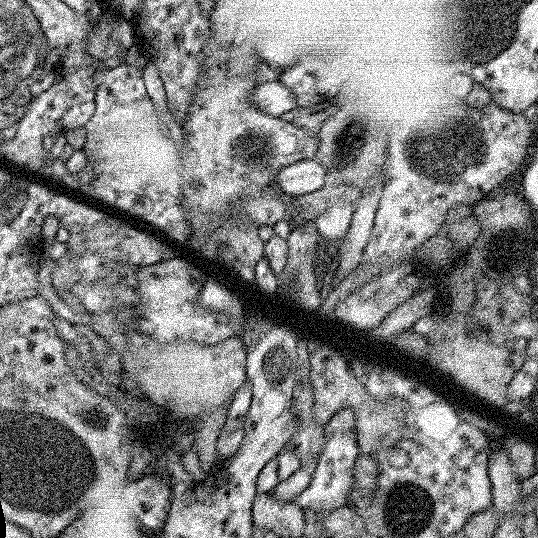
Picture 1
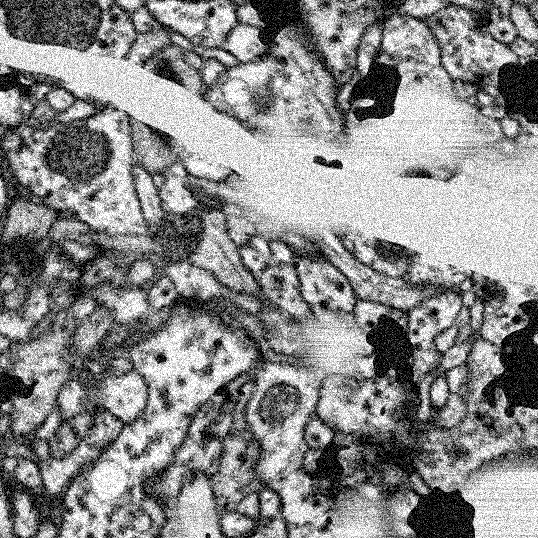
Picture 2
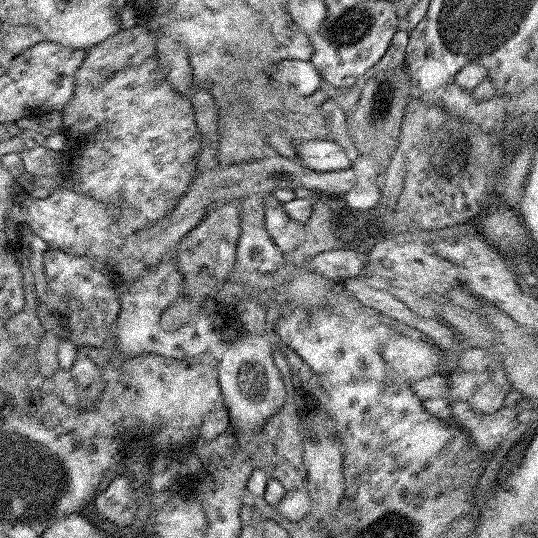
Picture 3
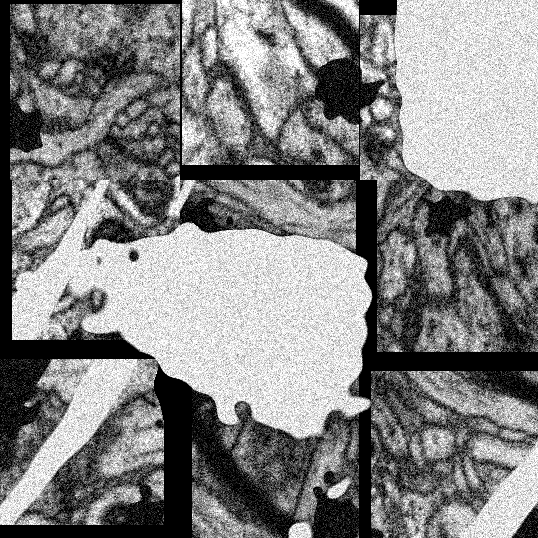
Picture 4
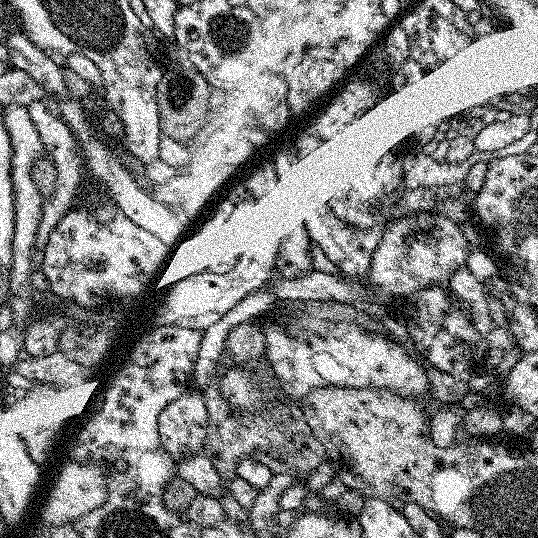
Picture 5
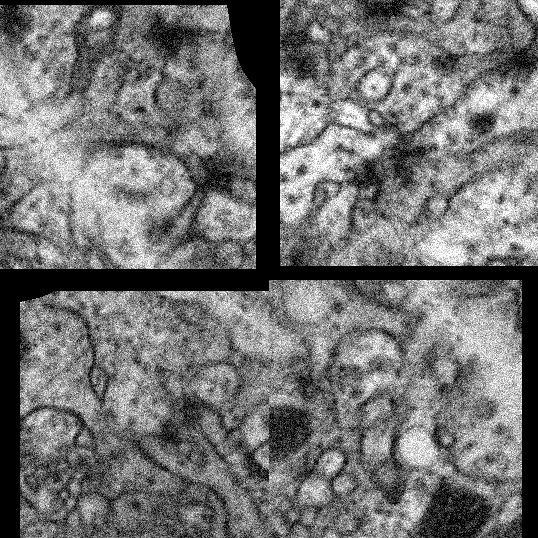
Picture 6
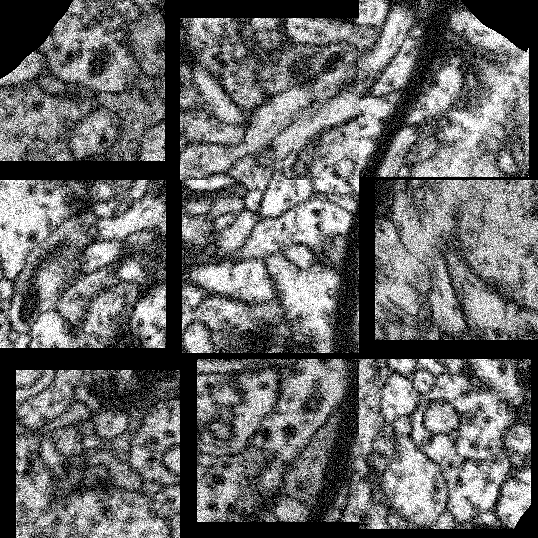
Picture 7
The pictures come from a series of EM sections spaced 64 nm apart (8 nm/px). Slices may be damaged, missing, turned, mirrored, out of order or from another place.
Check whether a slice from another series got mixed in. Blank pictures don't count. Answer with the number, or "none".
4

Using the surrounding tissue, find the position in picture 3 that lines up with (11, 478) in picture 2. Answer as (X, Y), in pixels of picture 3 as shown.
(533, 431)

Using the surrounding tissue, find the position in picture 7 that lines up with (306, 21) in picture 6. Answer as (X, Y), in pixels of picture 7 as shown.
(74, 439)

